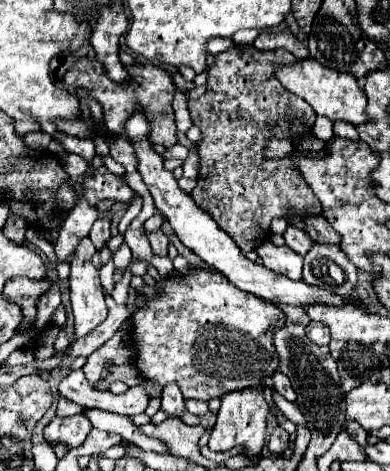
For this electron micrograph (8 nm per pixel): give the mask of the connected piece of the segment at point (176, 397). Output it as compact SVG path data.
M169 383L163 393L161 393L161 409L169 415L169 417L181 417L187 409L185 409L185 399L179 391L179 387L175 383Z

